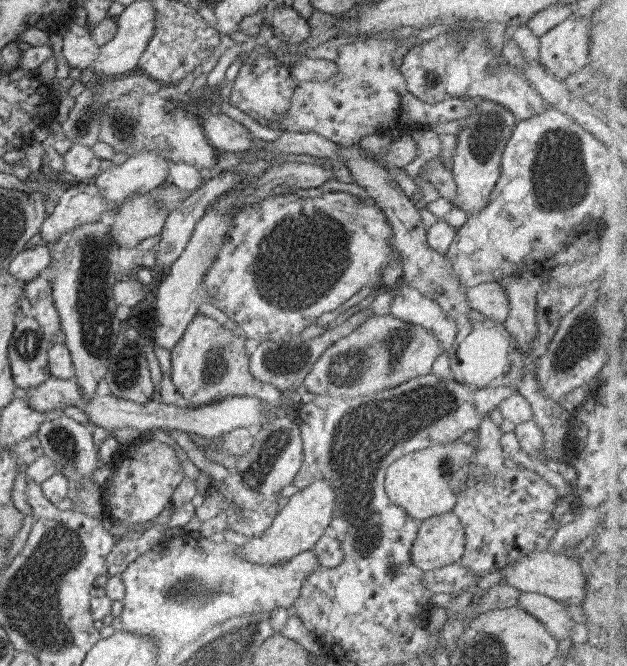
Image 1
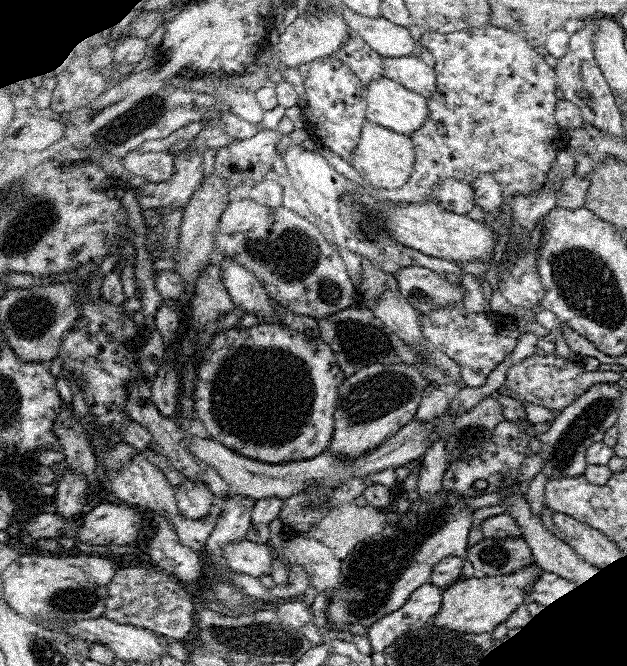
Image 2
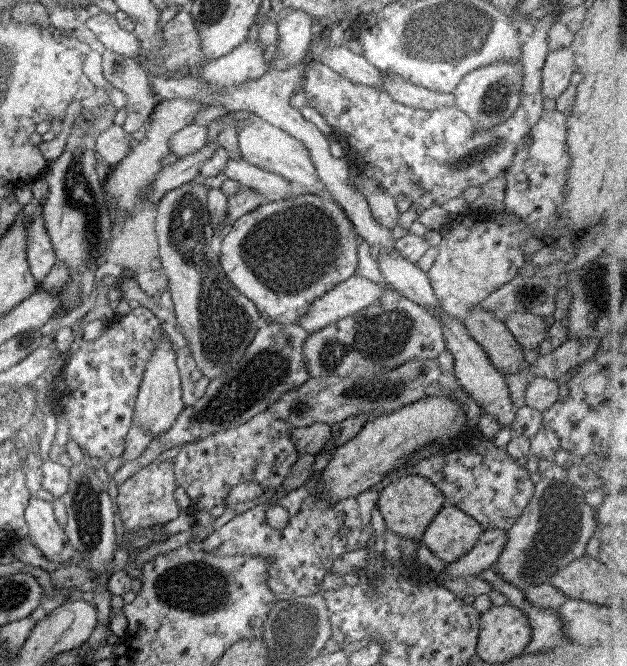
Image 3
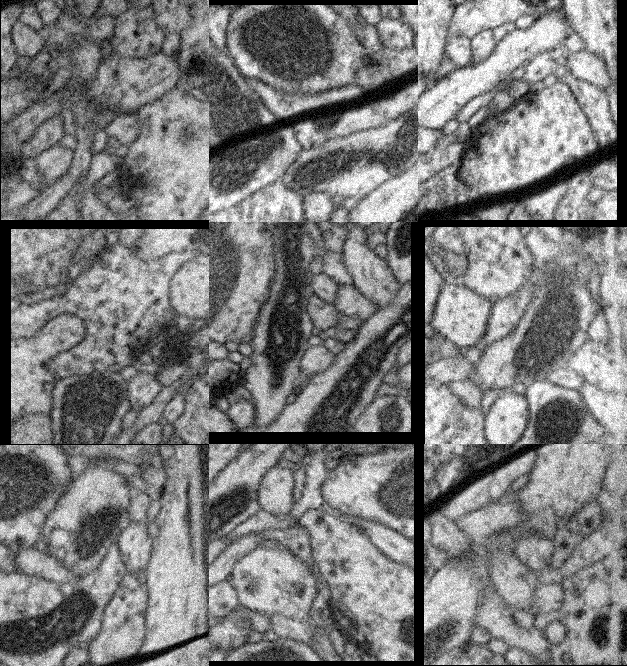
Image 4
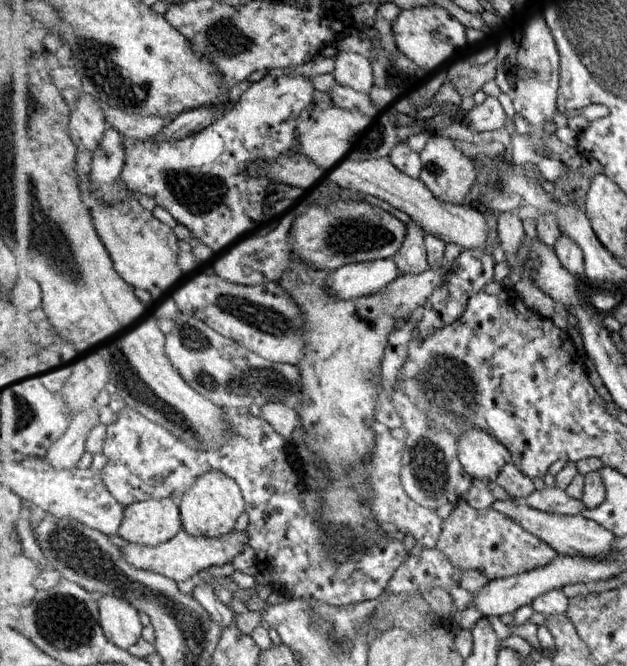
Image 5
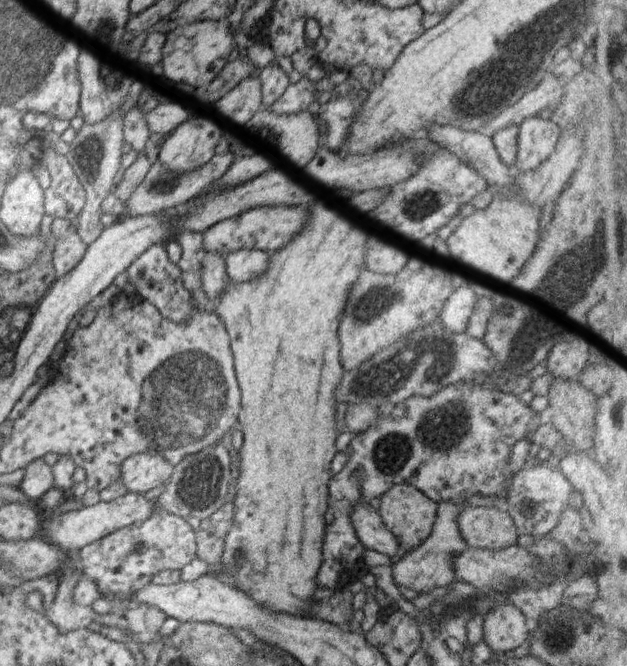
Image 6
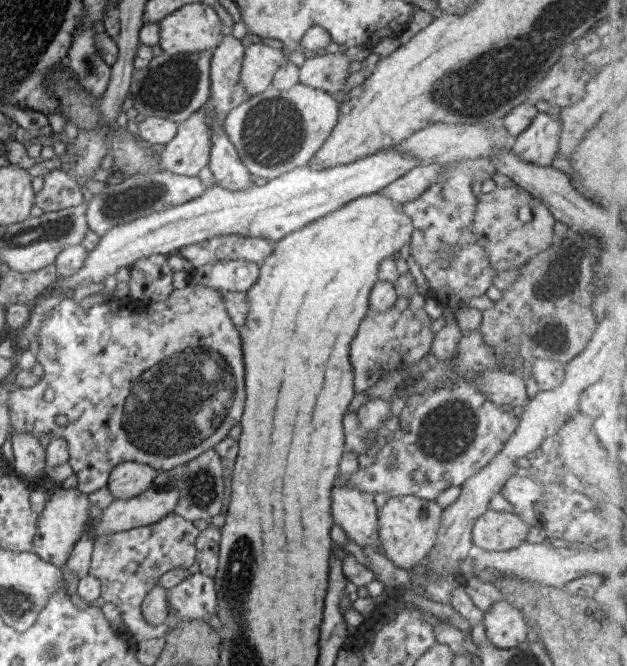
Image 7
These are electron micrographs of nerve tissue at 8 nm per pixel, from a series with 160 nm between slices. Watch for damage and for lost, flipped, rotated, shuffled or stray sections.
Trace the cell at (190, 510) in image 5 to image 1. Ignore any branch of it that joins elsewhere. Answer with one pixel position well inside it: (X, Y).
(420, 483)

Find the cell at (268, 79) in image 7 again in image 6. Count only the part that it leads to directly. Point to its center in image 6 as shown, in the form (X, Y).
(239, 105)

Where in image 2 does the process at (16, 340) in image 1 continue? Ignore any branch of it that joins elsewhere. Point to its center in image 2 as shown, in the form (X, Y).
(490, 556)

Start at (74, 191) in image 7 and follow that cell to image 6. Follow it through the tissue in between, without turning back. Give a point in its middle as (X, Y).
(66, 197)

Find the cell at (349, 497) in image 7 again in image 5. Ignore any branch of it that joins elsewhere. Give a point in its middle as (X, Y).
(181, 559)

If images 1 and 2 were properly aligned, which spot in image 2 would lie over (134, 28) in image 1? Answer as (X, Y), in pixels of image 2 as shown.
(157, 653)

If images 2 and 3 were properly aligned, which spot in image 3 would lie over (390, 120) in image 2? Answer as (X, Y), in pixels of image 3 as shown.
(436, 525)

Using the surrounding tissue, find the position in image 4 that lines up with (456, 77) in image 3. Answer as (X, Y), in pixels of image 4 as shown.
(42, 538)

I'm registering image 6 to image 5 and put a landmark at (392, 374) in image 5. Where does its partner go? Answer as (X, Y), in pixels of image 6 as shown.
(228, 383)

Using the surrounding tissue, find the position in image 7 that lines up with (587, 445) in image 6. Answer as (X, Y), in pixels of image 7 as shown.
(575, 453)

